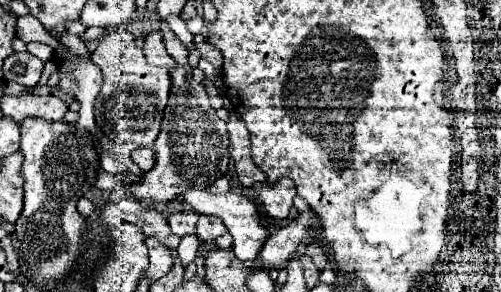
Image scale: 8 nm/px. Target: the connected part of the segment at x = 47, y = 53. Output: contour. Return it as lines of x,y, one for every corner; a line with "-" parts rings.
28,43
26,45
28,47
28,53
32,53
32,55
36,55
36,57
40,57
40,59
44,59
44,61
48,61
48,59
52,59
54,57
53,49
44,43

